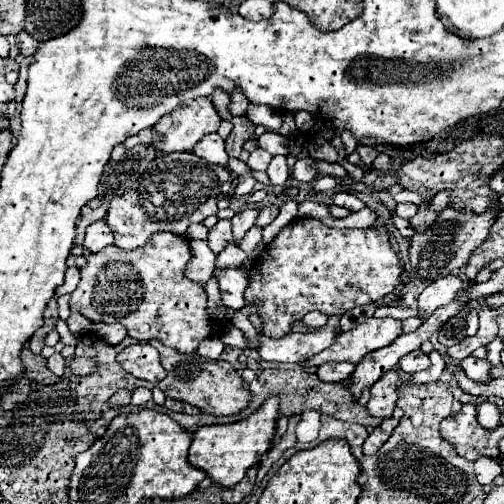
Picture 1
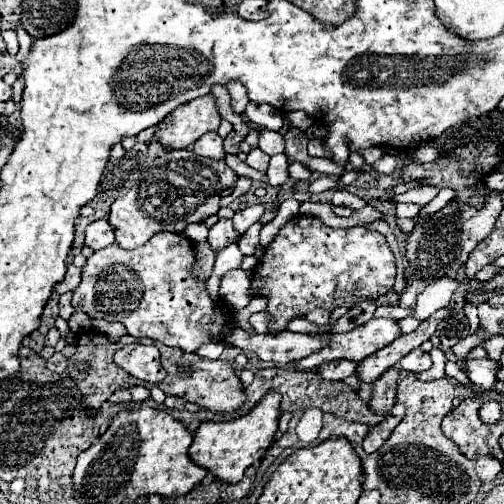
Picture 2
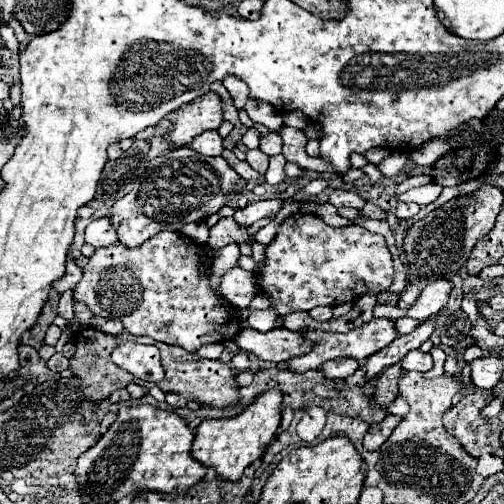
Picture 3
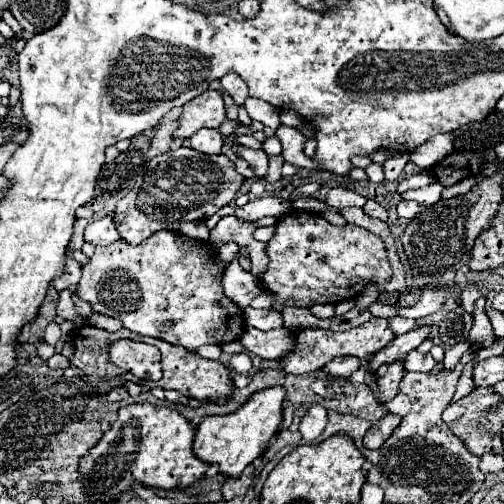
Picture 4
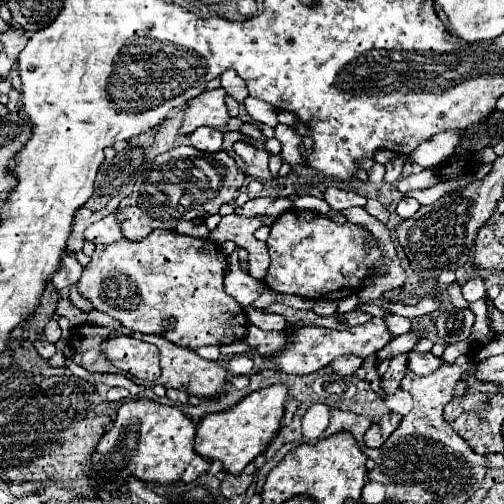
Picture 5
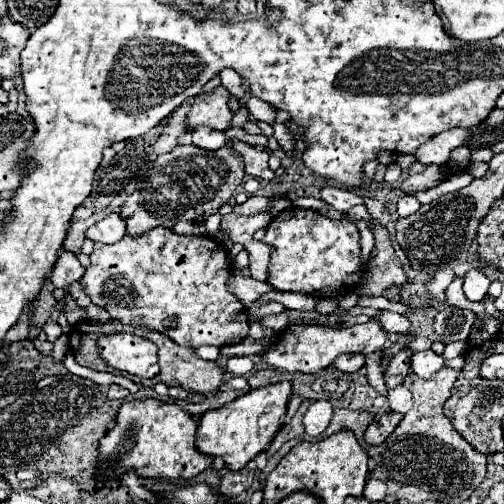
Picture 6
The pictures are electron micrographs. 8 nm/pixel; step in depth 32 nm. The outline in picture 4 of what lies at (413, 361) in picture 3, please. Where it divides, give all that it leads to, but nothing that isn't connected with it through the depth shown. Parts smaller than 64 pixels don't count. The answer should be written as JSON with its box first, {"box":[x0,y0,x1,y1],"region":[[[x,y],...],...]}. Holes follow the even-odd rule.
{"box":[404,350,436,374],"region":[[[418,350],[408,352],[406,358],[404,358],[404,368],[412,370],[412,372],[424,372],[424,374],[428,374],[434,366],[436,366],[436,360],[432,358],[432,354],[422,354]]]}

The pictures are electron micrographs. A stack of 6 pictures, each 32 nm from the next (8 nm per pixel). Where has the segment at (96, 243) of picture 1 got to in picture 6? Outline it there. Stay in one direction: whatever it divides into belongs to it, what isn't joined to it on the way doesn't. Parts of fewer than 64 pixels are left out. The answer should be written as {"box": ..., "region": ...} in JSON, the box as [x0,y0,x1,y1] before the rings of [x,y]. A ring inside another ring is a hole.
{"box":[86,214,124,244],"region":[[[110,214],[86,230],[86,238],[102,244],[114,244],[122,236],[124,236],[124,220],[118,214]]]}

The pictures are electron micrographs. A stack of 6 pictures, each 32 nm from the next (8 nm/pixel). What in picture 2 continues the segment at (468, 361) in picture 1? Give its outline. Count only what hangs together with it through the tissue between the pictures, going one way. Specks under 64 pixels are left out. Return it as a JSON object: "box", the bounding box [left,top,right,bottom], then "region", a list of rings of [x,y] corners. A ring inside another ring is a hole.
{"box":[464,358,500,388],"region":[[[482,358],[482,360],[464,360],[464,370],[468,374],[468,378],[476,384],[476,386],[482,386],[482,388],[492,388],[494,382],[496,382],[496,370],[500,368],[500,364],[488,360],[488,358]]]}

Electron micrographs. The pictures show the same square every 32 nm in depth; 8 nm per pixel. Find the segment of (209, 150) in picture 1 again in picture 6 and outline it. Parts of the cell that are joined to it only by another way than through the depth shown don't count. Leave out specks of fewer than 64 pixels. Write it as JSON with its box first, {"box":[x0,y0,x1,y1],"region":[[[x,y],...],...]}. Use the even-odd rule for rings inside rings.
{"box":[190,126,224,150],"region":[[[200,126],[190,132],[190,144],[204,150],[218,150],[220,146],[224,146],[224,132],[212,130],[208,126]]]}

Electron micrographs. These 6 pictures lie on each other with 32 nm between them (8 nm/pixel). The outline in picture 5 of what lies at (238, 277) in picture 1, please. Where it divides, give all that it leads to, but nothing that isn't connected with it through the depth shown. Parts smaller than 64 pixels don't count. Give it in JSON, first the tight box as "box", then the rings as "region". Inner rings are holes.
{"box":[224,254,268,306],"region":[[[232,254],[228,260],[228,270],[224,278],[224,290],[240,304],[250,306],[252,300],[256,300],[262,292],[268,290],[266,284],[252,278],[248,272],[244,272],[238,264],[238,254]]]}

